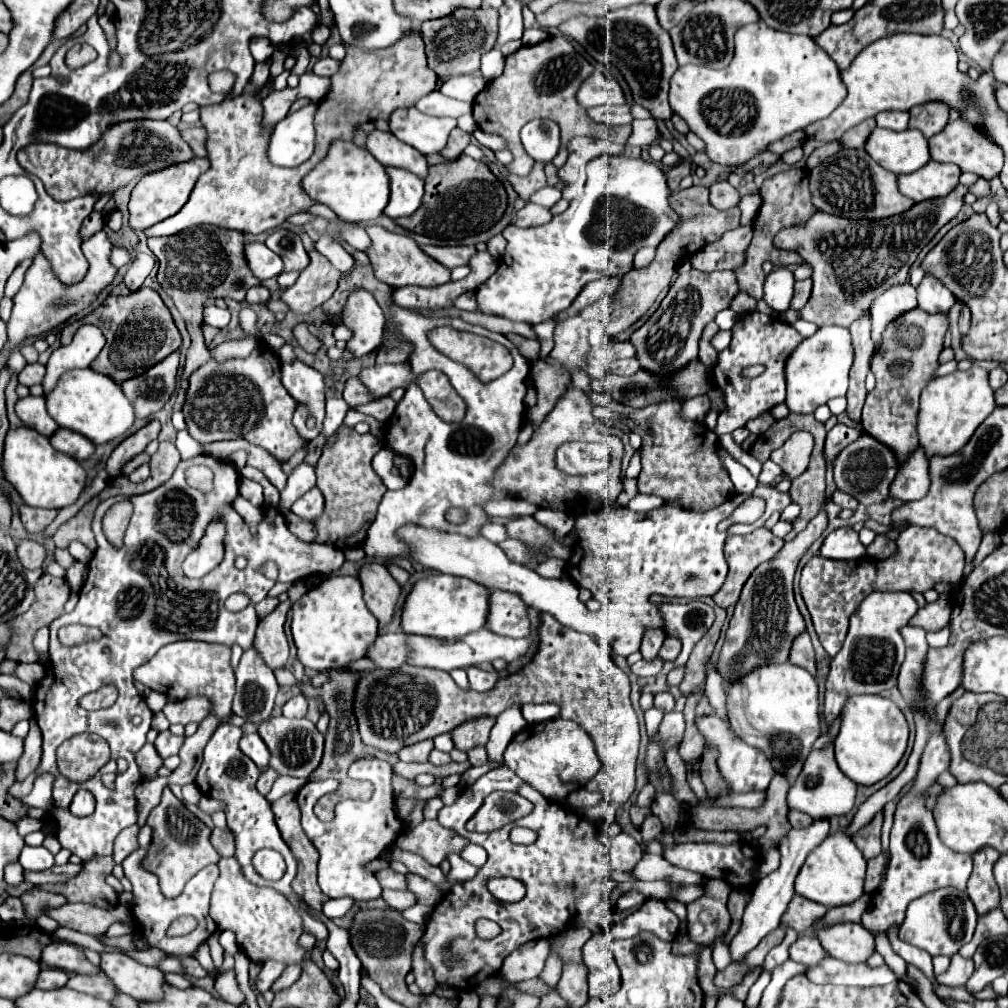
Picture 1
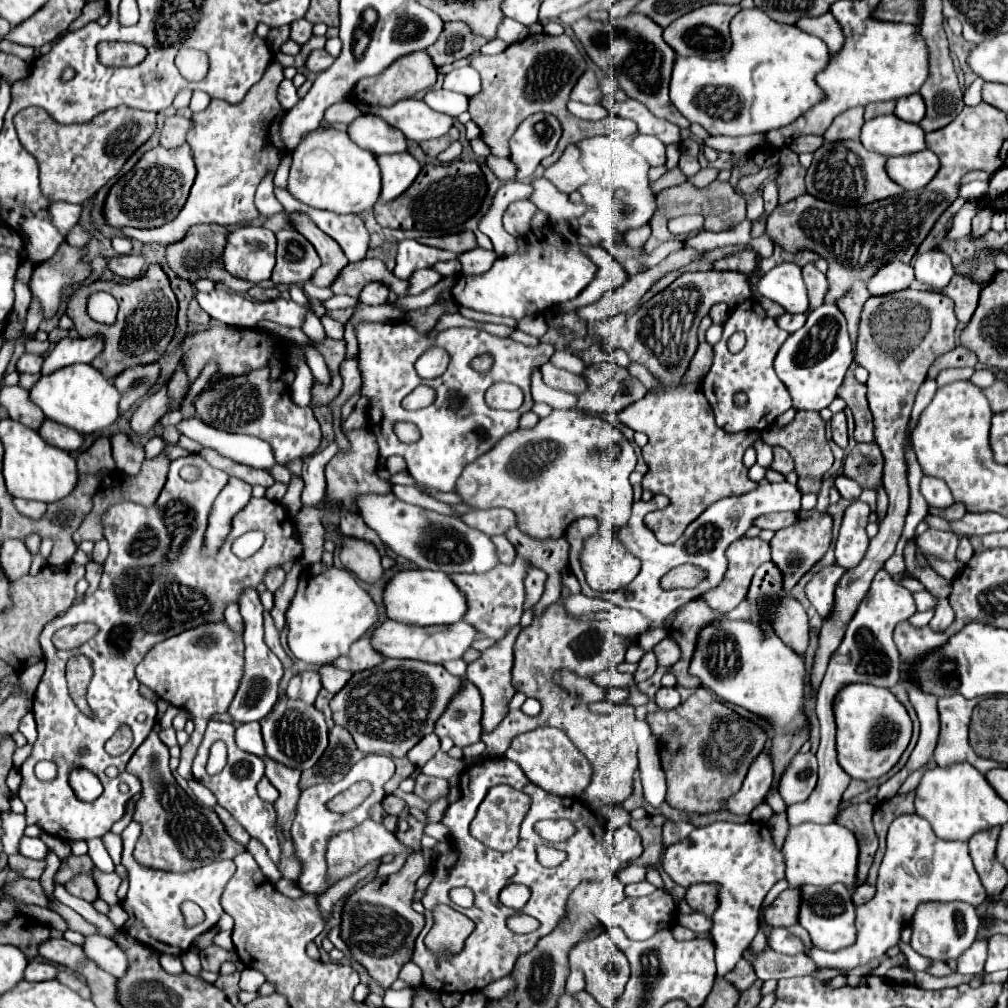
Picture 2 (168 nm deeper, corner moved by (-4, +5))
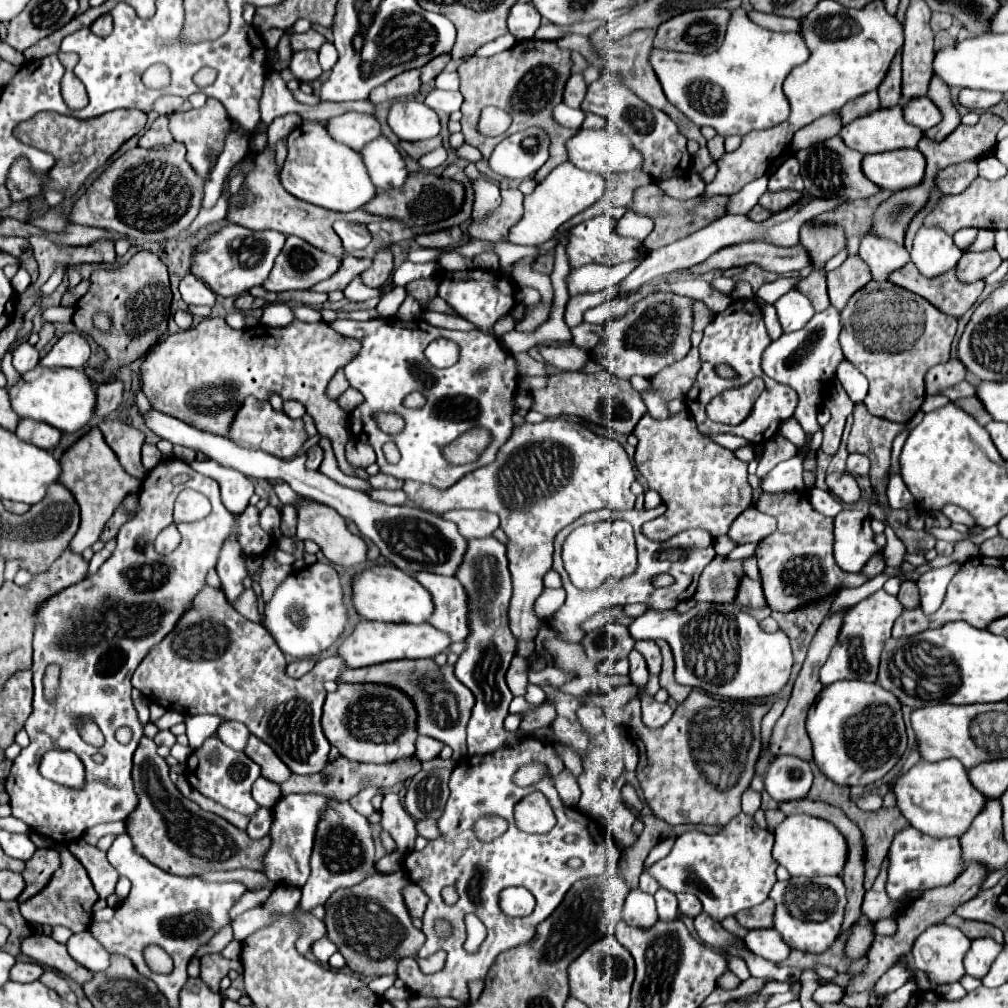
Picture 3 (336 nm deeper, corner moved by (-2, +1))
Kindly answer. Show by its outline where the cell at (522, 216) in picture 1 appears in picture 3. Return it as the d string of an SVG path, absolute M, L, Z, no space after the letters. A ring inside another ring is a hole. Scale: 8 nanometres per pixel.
M503 188L501 190L501 204L497 210L493 210L489 216L485 216L479 222L469 224L469 238L471 240L501 240L503 234L515 222L519 222L523 214L523 194L517 188Z

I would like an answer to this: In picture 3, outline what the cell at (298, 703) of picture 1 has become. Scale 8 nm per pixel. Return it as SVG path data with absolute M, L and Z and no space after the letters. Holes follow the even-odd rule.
M303 658L303 660L293 660L287 664L287 674L293 678L299 678L303 674L307 674L313 666L315 666L315 658Z

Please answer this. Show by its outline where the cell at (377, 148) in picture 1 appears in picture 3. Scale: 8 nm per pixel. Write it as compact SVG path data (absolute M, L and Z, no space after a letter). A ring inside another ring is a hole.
M345 112L341 116L335 116L327 120L325 128L333 140L339 140L353 150L361 150L367 142L371 142L371 138L377 138L381 134L379 122L373 116L359 112Z

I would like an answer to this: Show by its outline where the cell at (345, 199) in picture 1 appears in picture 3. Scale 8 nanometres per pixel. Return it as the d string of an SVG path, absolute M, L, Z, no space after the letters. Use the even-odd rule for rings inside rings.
M303 120L289 132L287 148L289 154L279 172L279 178L283 188L295 198L335 212L353 212L375 196L377 188L373 186L359 152L341 142L335 142L323 124Z

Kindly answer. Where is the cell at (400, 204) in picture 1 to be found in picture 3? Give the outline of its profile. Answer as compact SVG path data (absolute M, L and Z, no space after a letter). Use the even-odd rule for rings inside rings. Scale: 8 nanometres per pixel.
M377 136L375 140L367 142L359 154L367 166L369 178L379 190L389 190L405 182L405 162L399 150L385 136Z

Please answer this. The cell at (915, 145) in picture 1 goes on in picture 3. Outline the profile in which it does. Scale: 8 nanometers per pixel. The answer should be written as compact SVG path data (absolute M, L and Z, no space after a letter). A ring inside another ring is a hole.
M891 106L891 108L879 108L873 112L867 112L855 120L851 120L849 124L845 124L839 132L839 136L843 138L843 142L853 148L859 150L861 154L879 154L879 152L889 152L889 150L901 150L901 148L917 148L917 142L923 138L923 132L905 122L903 118L903 108Z

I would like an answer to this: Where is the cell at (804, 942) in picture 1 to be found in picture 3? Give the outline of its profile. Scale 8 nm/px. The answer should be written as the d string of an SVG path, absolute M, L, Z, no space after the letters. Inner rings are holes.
M771 928L749 930L749 932L745 934L743 942L745 942L745 946L747 946L753 954L757 954L757 956L769 960L769 962L775 962L775 964L787 960L789 950L791 950L791 948L779 938L779 934L775 934L775 930L771 930Z

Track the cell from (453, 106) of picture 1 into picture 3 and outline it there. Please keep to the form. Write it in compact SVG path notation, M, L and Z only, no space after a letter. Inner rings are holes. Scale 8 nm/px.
M433 90L429 92L429 96L425 98L425 104L429 108L433 108L435 112L455 112L461 108L463 104L463 94L461 92L447 92L447 90Z

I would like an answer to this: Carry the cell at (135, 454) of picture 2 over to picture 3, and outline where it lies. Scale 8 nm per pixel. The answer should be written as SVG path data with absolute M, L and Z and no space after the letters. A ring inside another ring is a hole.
M103 420L99 424L99 430L103 432L105 442L111 446L111 450L117 454L121 466L131 476L143 480L147 474L141 464L141 446L145 442L145 434L119 420Z

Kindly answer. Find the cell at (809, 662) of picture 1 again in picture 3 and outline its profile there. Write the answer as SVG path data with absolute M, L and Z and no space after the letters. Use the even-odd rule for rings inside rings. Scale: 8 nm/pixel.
M747 576L741 578L739 588L737 588L737 596L735 596L735 604L743 606L743 608L761 608L765 606L765 598L763 598L763 588L761 582L755 582Z

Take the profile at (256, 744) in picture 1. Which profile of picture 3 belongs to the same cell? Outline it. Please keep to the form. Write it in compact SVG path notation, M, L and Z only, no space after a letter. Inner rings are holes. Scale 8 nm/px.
M225 720L219 728L217 728L217 738L227 744L229 748L233 750L245 750L245 744L247 744L247 738L249 738L249 730L247 726L243 726L241 722L237 720Z

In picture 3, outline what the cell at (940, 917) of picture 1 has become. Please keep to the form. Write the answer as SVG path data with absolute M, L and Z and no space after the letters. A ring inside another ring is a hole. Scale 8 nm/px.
M933 924L923 934L919 934L919 938L915 940L915 946L911 952L913 954L913 966L927 974L927 978L931 982L931 990L937 990L943 984L959 982L965 976L963 956L967 954L969 944L971 944L971 940L965 938L965 934L959 928L947 926L947 924Z

